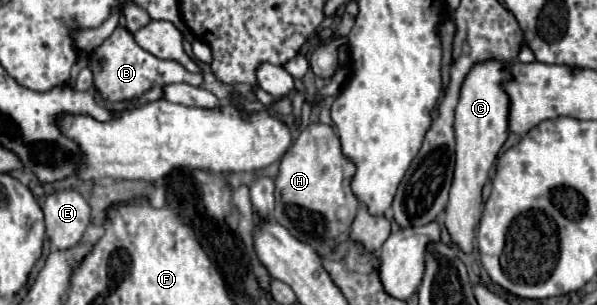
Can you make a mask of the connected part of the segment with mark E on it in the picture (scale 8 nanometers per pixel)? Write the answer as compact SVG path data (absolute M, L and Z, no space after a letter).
M59 191L43 205L47 237L57 249L77 245L91 223L91 207L77 191Z

